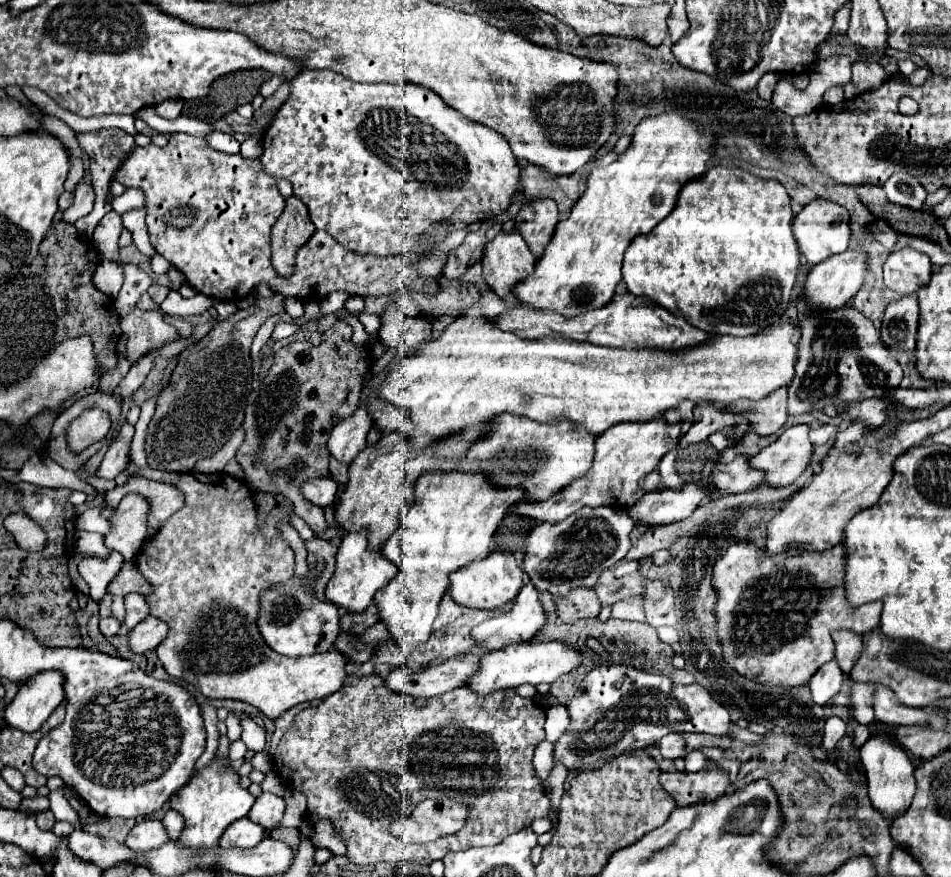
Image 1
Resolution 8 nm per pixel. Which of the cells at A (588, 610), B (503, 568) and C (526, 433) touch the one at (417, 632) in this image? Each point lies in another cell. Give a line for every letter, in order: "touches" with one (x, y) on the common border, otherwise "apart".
A: apart
B: touches (464, 566)
C: touches (502, 483)

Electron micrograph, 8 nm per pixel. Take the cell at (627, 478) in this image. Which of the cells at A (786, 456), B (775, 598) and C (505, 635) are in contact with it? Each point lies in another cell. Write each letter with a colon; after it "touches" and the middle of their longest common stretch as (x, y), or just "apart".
A: apart
B: apart
C: apart

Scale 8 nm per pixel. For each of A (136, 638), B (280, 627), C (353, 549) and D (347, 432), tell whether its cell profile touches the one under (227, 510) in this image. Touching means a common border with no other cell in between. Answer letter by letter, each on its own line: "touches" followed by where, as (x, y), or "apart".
A: touches (167, 631)
B: touches (263, 637)
C: apart
D: apart

